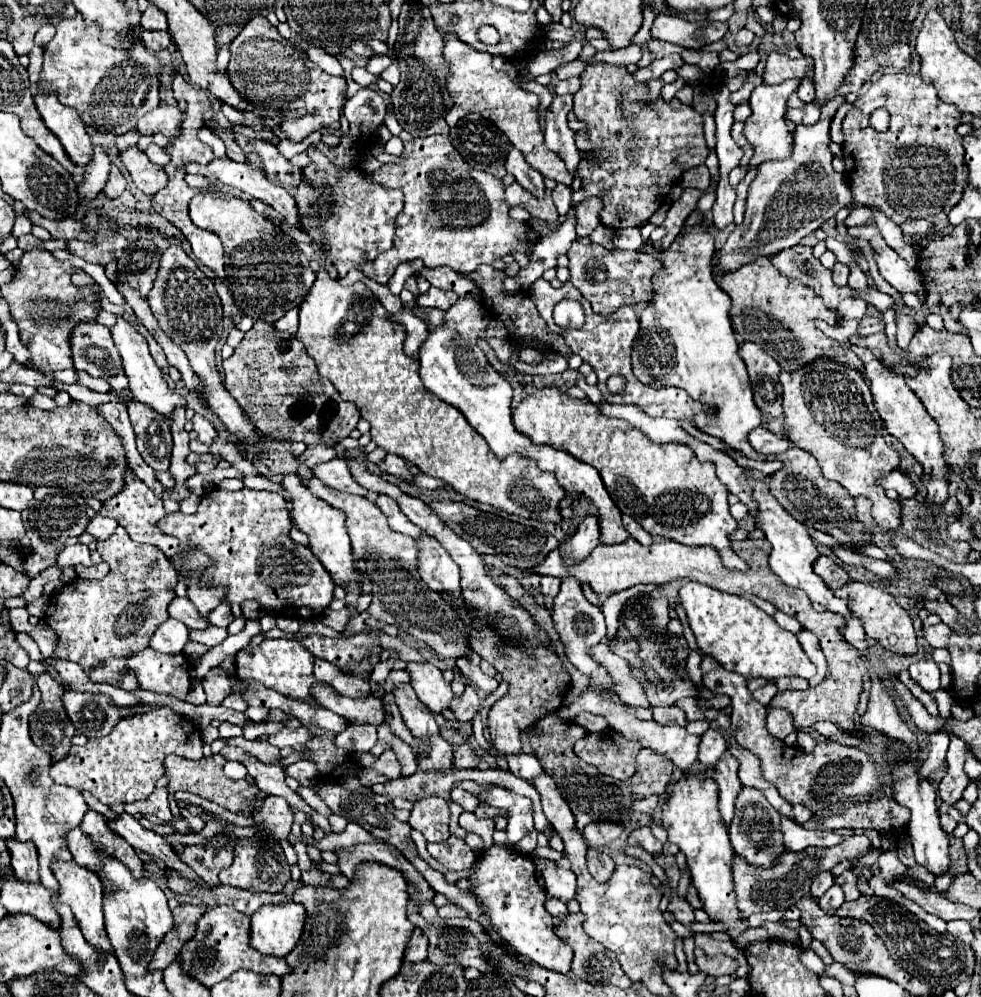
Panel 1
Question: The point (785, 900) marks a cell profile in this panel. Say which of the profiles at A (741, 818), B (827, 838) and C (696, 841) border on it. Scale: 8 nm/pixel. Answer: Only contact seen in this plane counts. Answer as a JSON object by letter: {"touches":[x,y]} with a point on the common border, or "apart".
{"A":{"touches":[758,866]},"B":{"touches":[816,846]},"C":{"touches":[734,891]}}

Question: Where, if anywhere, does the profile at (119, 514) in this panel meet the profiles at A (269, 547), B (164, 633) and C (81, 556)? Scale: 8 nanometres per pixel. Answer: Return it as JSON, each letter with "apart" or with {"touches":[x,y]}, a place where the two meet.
{"A":{"touches":[168,534]},"B":"apart","C":"apart"}

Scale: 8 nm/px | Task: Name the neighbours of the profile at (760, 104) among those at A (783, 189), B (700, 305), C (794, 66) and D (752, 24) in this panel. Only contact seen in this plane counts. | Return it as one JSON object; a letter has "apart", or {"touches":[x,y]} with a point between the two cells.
{"A":{"touches":[779,159]},"B":"apart","C":{"touches":[783,81]},"D":"apart"}

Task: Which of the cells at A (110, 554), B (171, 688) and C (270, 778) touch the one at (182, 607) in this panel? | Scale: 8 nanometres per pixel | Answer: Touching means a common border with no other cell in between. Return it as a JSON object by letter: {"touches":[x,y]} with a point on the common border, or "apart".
{"A":{"touches":[168,606]},"B":"apart","C":"apart"}

